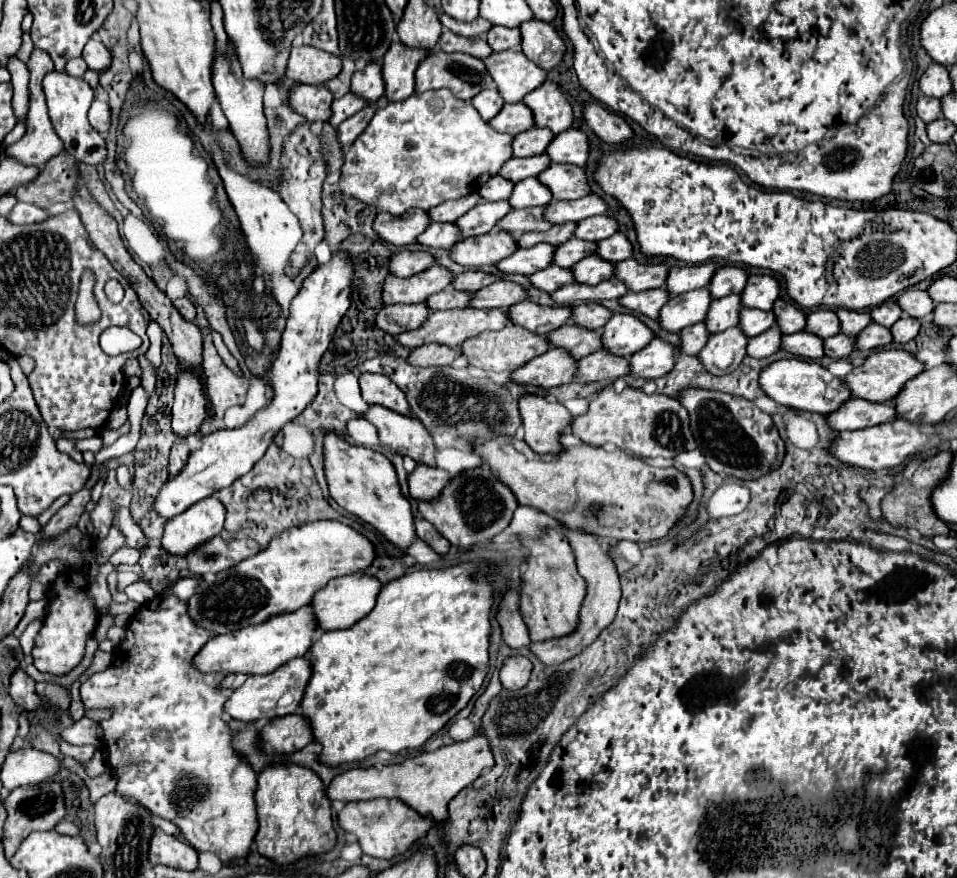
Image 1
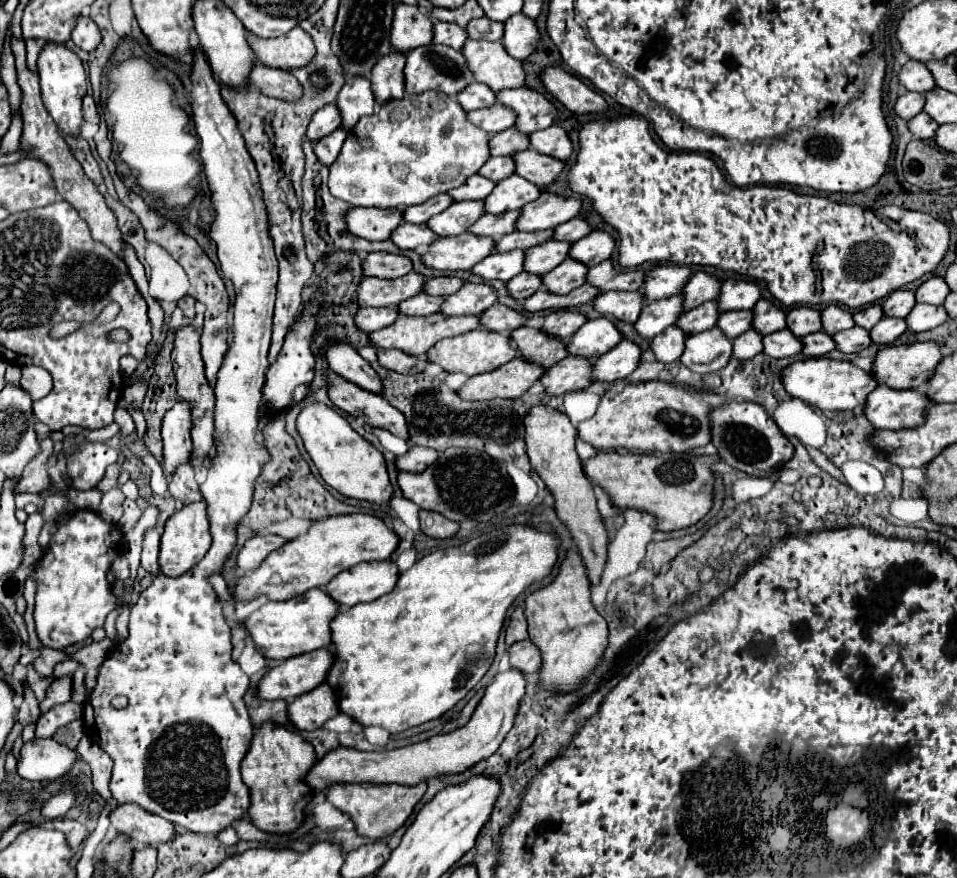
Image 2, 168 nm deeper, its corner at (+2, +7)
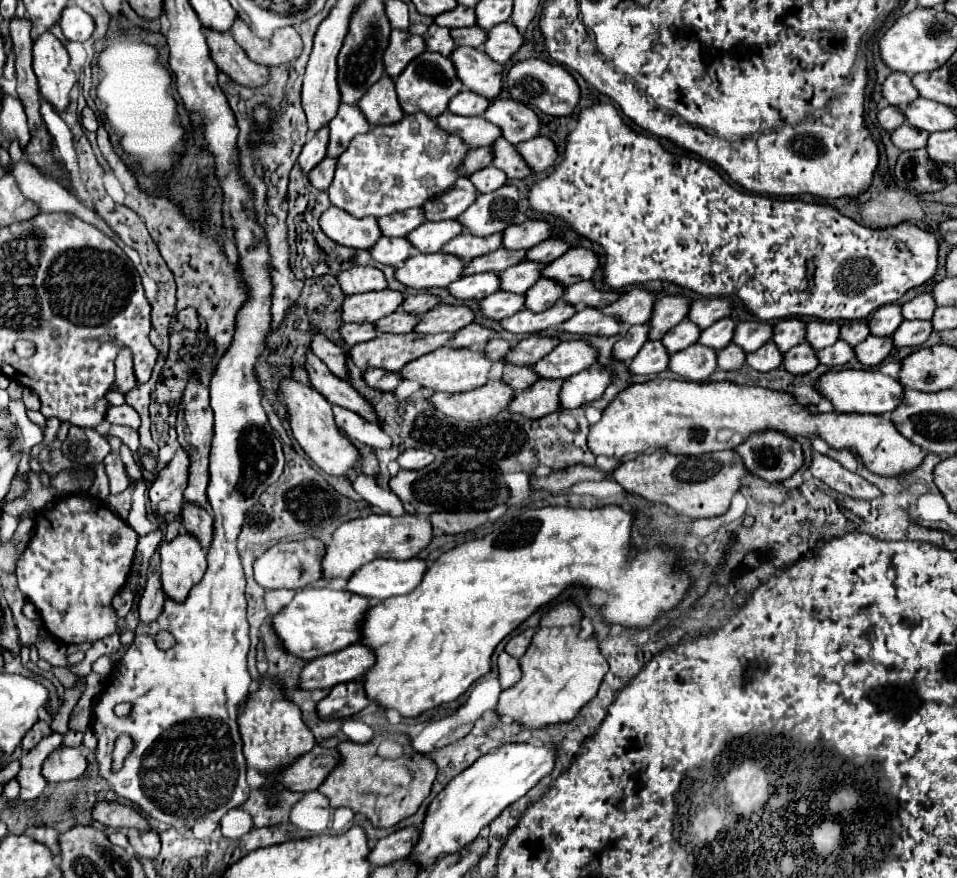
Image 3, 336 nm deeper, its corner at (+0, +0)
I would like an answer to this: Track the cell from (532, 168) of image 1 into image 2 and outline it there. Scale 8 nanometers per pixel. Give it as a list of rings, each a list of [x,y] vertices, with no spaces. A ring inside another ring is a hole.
[[[490,157],[478,173],[484,175],[486,179],[498,183],[498,181],[510,177],[514,173],[514,167],[516,165],[512,165],[512,157]]]

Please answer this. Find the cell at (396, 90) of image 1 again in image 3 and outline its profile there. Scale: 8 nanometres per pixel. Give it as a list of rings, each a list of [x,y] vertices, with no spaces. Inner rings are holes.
[[[382,76],[376,84],[372,84],[356,106],[372,126],[386,126],[404,118],[404,112],[396,100],[394,80],[388,76]]]

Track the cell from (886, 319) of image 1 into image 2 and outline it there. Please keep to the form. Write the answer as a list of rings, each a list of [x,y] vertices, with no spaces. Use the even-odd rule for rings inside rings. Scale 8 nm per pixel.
[[[874,303],[874,305],[868,305],[864,309],[858,309],[854,313],[854,321],[856,321],[856,325],[860,325],[864,329],[872,329],[882,319],[882,315],[884,315],[882,307],[878,303]]]

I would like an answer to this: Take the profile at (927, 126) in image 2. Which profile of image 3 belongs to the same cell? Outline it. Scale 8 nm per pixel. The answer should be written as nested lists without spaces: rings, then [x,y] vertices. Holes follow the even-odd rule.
[[[902,124],[900,128],[896,128],[892,132],[890,138],[892,138],[892,144],[898,150],[918,150],[918,148],[924,148],[926,146],[928,134],[912,128],[910,124]]]

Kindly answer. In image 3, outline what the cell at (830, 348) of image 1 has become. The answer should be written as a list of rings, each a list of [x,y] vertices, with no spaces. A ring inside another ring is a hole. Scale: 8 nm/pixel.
[[[806,342],[790,348],[790,352],[786,352],[786,354],[784,354],[784,360],[782,360],[782,368],[784,368],[786,372],[790,372],[792,376],[808,374],[808,372],[812,372],[816,366],[818,366],[816,352],[814,352]]]

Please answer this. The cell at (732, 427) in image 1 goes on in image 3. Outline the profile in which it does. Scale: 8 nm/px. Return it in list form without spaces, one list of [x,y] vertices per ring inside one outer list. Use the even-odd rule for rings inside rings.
[[[780,432],[754,434],[736,452],[742,456],[746,468],[766,482],[782,482],[804,464],[800,442]]]

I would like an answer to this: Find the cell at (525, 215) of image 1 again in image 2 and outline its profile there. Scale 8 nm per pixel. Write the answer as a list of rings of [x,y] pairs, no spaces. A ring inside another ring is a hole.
[[[486,213],[470,227],[470,231],[476,235],[488,235],[488,237],[500,239],[500,237],[504,237],[516,229],[516,217],[518,215],[520,213],[502,213],[502,215],[492,217],[492,213]]]

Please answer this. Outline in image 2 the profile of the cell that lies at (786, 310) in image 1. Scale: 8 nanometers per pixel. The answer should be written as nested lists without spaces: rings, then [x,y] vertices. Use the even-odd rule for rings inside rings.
[[[760,299],[756,305],[754,305],[754,329],[760,331],[762,335],[768,335],[768,333],[774,333],[774,331],[780,331],[786,327],[786,321],[784,321],[786,313],[770,299]]]

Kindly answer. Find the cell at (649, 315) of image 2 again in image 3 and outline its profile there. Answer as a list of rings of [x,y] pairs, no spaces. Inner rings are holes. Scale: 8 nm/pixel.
[[[648,324],[630,326],[628,332],[614,344],[612,358],[618,362],[630,362],[634,354],[642,348],[642,344],[648,340]]]

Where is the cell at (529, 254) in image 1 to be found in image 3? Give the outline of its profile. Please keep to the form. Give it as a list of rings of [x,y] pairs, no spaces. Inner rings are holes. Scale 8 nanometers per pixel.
[[[482,272],[482,274],[466,276],[466,278],[460,278],[460,280],[446,286],[450,296],[454,296],[456,300],[462,300],[462,302],[482,300],[482,298],[498,292],[498,288],[500,288],[500,280],[494,272]]]

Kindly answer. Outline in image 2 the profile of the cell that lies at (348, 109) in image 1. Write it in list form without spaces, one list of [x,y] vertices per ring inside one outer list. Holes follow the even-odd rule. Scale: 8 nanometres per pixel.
[[[330,103],[322,109],[318,109],[308,125],[308,131],[306,131],[306,137],[316,143],[318,139],[330,135],[336,127],[340,125],[340,109],[336,109],[336,103]]]

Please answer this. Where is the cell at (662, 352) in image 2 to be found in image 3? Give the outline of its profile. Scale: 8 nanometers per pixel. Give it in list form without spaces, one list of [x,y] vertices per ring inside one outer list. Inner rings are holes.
[[[646,342],[640,352],[630,360],[628,372],[636,376],[646,374],[660,374],[668,368],[668,352],[662,346],[662,342]]]

